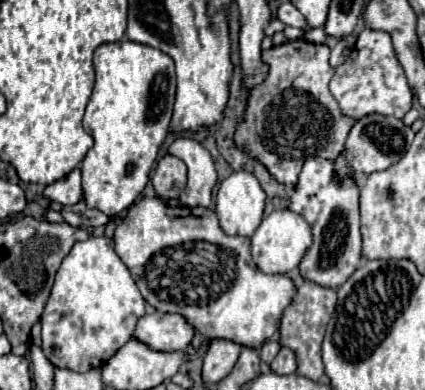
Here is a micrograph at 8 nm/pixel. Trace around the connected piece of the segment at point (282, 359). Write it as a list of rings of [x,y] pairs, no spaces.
[[[282,348],[282,350],[278,352],[278,356],[272,360],[270,370],[276,372],[276,374],[294,374],[294,372],[296,372],[296,358],[294,358],[294,352]]]

